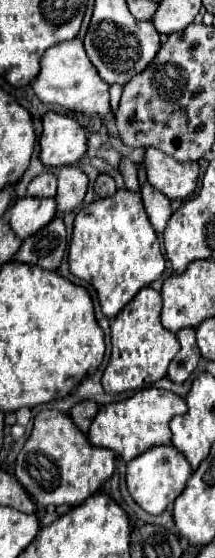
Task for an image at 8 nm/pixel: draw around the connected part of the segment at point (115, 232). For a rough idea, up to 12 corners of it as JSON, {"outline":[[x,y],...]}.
{"outline":[[141,194],[77,212],[69,270],[115,318],[163,274]]}

